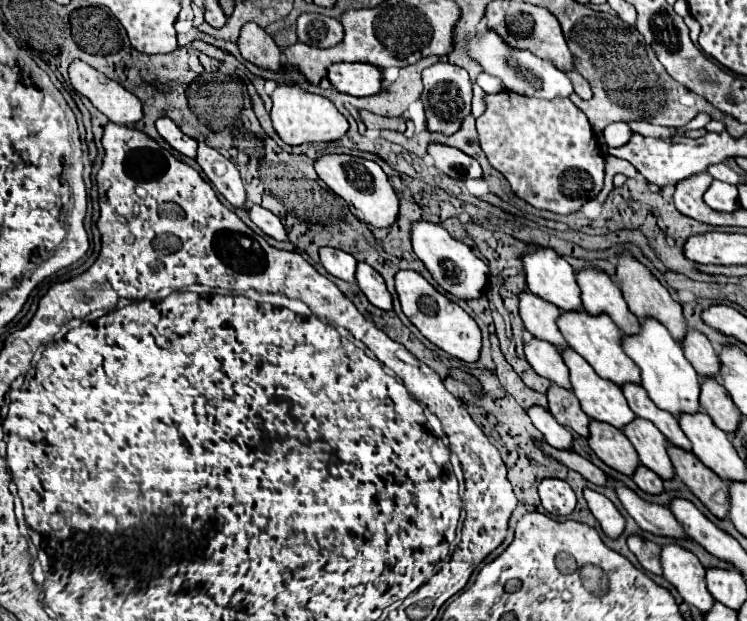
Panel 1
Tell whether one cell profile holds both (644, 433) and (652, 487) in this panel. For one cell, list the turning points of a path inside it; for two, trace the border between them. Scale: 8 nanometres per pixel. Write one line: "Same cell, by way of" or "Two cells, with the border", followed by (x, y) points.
Two cells, with the border (641, 464), (656, 473), (663, 482)

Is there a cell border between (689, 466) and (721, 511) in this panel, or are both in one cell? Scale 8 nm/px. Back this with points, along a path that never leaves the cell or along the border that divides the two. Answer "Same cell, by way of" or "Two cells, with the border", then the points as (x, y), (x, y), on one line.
Same cell, by way of (695, 488)

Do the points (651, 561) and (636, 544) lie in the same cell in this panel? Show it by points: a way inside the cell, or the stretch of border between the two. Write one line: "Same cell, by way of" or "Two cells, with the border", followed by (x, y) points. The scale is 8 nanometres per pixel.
Same cell, by way of (641, 553)

